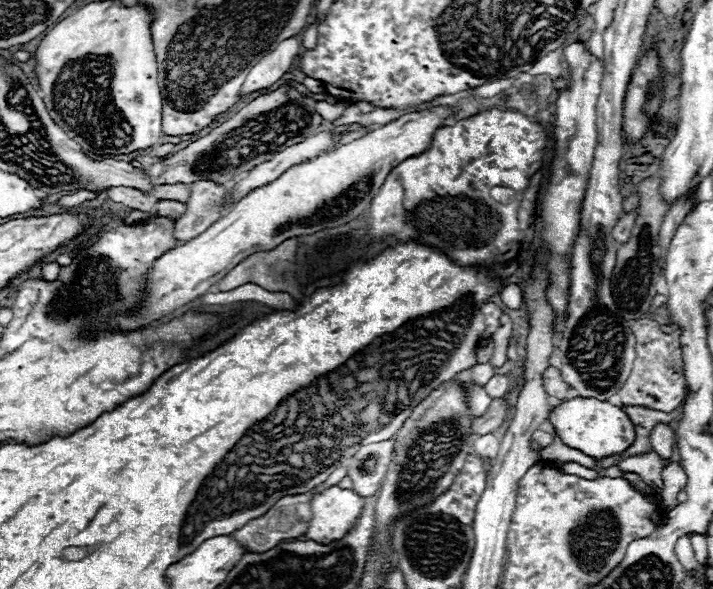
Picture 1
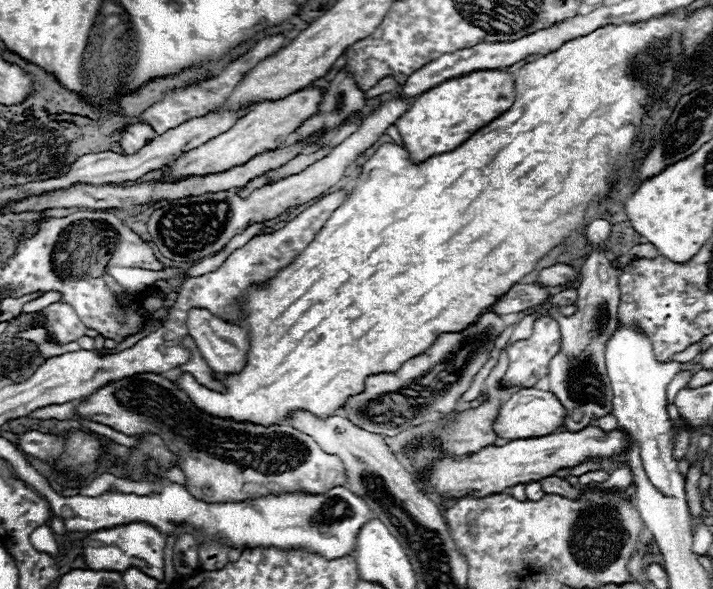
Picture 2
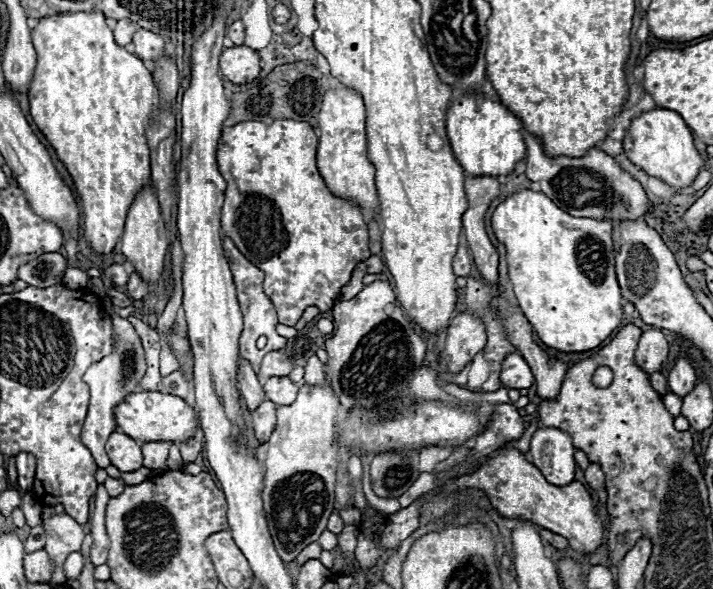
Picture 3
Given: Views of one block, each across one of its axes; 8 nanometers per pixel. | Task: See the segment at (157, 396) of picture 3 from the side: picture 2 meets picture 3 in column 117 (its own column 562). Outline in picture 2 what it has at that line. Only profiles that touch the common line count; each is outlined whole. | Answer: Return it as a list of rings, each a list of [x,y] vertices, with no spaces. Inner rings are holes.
[[[520,388],[500,406],[498,416],[494,420],[494,432],[498,438],[506,440],[518,440],[518,436],[546,436],[562,426],[564,416],[566,410],[552,392],[542,392],[536,388]]]

